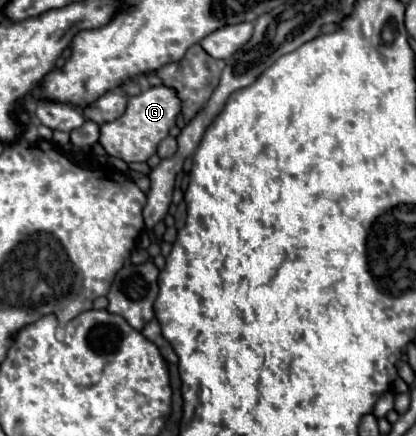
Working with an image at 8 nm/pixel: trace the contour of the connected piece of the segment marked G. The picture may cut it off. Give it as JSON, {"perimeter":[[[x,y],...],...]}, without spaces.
{"perimeter":[[[156,85],[144,89],[142,93],[128,99],[126,113],[120,119],[100,127],[100,143],[108,155],[120,157],[126,163],[146,161],[150,155],[156,153],[158,143],[164,137],[168,137],[168,131],[176,125],[178,113],[180,113],[180,99],[172,87]]]}

